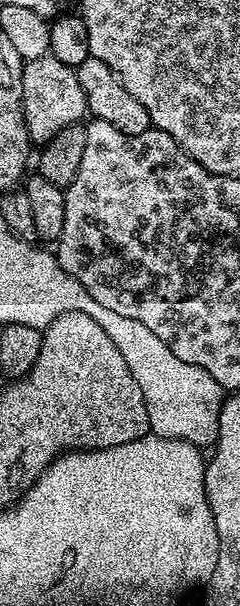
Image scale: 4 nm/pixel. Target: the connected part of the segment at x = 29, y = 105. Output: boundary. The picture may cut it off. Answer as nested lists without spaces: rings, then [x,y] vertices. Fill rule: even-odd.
[[[52,57],[30,59],[22,66],[21,100],[29,138],[37,145],[48,143],[55,133],[67,129],[72,123],[81,123],[87,115],[85,94],[77,80],[76,70]]]

